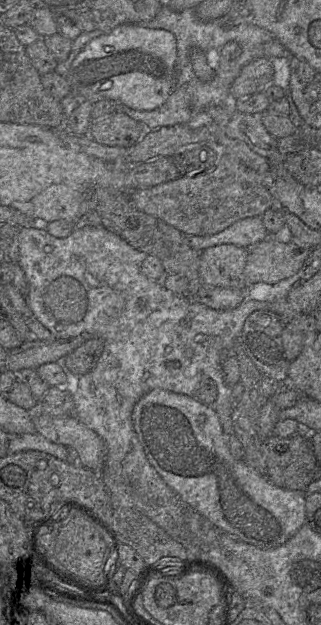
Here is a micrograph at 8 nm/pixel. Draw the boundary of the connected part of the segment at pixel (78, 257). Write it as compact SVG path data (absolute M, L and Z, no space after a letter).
M32 224L31 227L21 227L19 231L19 260L18 264L24 272L25 278L28 283L28 292L26 293L26 302L36 317L36 319L46 328L55 339L68 339L75 338L82 334L90 334L94 338L99 338L104 342L104 350L100 356L100 364L102 368L96 371L89 380L89 393L91 389L97 391L98 402L97 407L102 407L100 419L110 420L110 429L115 431L115 434L119 434L124 437L124 443L129 445L131 451L136 453L151 471L154 471L154 467L149 463L143 447L138 439L138 436L134 430L132 422L132 411L136 403L148 392L154 389L162 389L166 391L172 391L178 394L184 394L188 396L194 396L199 384L203 379L212 379L214 376L222 378L222 369L219 363L219 355L223 349L233 348L237 340L240 339L244 322L246 318L256 310L269 310L277 314L283 322L288 322L288 301L286 298L278 299L274 302L261 302L251 299L245 299L240 305L230 310L215 310L201 303L194 303L188 300L183 295L178 295L167 290L162 280L151 280L145 276L140 269L142 261L146 258L146 253L138 251L130 246L125 240L118 235L100 227L94 227L89 225L79 225L76 229L66 238L56 238L50 235L43 224Z

